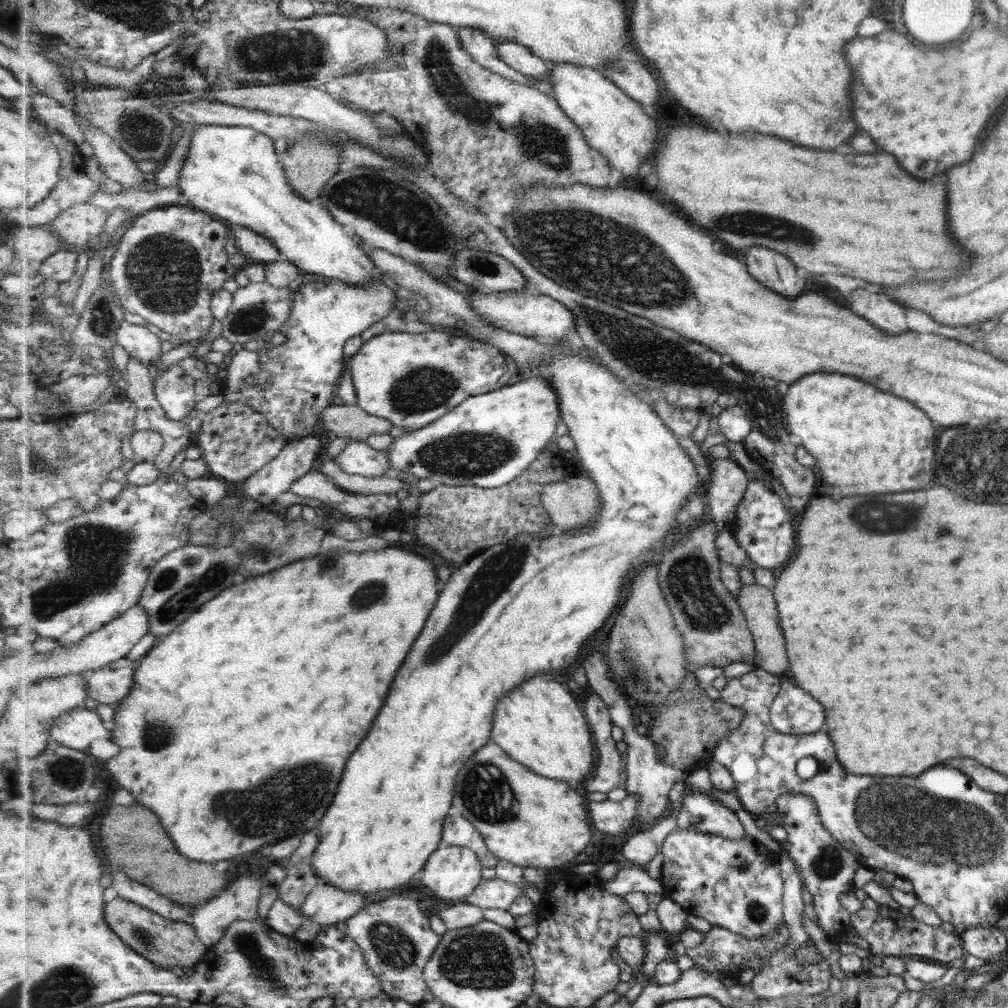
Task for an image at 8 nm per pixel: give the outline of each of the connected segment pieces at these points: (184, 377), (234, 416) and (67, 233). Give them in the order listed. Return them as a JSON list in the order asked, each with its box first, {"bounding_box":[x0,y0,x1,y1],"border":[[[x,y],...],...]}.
[{"bounding_box":[155,364,195,420],"border":[[[172,364],[165,372],[157,374],[155,392],[169,420],[181,420],[189,416],[195,406],[195,378],[179,366]]]},{"bounding_box":[194,402,289,484],"border":[[[223,402],[212,411],[201,414],[201,419],[194,443],[203,449],[211,476],[225,479],[229,484],[249,479],[277,458],[289,442],[284,434],[268,423],[264,414],[240,402]]]},{"bounding_box":[50,202,109,251],"border":[[[87,202],[61,212],[50,227],[73,249],[86,251],[102,234],[109,215],[106,209]]]}]

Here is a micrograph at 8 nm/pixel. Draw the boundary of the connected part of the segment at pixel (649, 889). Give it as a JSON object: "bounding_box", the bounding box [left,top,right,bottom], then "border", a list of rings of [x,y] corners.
{"bounding_box":[602,863,664,897],"border":[[[627,863],[618,864],[619,869],[615,874],[615,877],[608,883],[605,883],[604,880],[602,881],[606,891],[609,891],[611,894],[619,895],[620,897],[625,896],[625,894],[629,894],[629,892],[644,892],[646,894],[664,893],[664,884],[661,876],[657,879],[653,879],[649,874],[647,874],[646,868],[642,868],[637,865],[628,865]]]}

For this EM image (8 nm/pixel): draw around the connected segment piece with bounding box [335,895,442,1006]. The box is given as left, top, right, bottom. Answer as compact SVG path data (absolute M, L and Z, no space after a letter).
M391 895L383 901L369 903L367 908L362 908L355 916L335 926L361 947L367 965L383 982L383 991L388 997L409 1002L413 1006L423 1005L423 996L430 992L425 979L426 967L442 940L419 903L421 900Z

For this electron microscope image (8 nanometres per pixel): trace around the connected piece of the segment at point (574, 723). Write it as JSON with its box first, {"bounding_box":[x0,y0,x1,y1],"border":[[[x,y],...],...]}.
{"bounding_box":[492,676,598,786],"border":[[[533,676],[499,702],[492,741],[536,773],[579,786],[598,763],[592,741],[594,733],[577,699],[564,683],[555,682],[550,676]]]}

